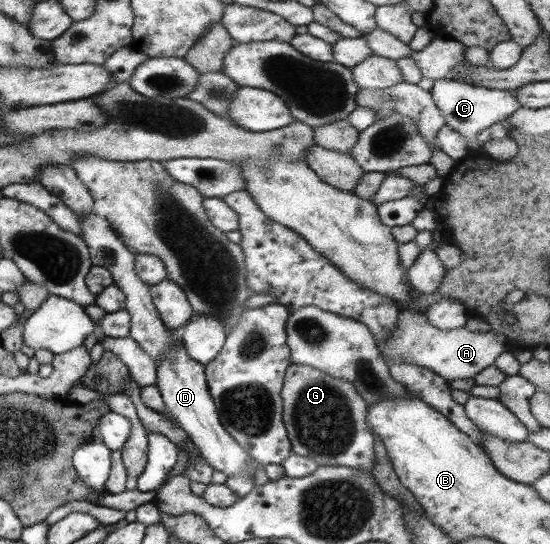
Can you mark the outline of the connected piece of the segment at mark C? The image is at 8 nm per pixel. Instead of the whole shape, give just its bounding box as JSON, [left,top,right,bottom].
[430,78,521,154]

